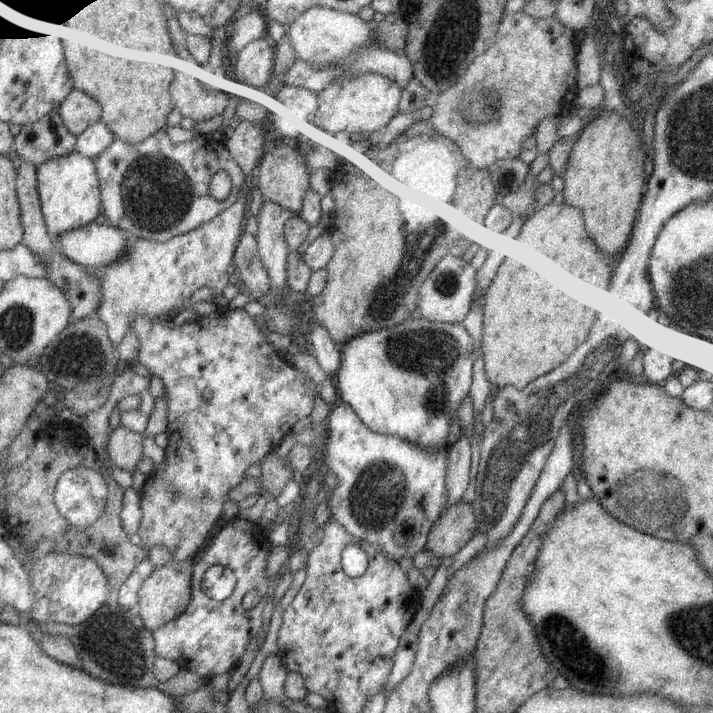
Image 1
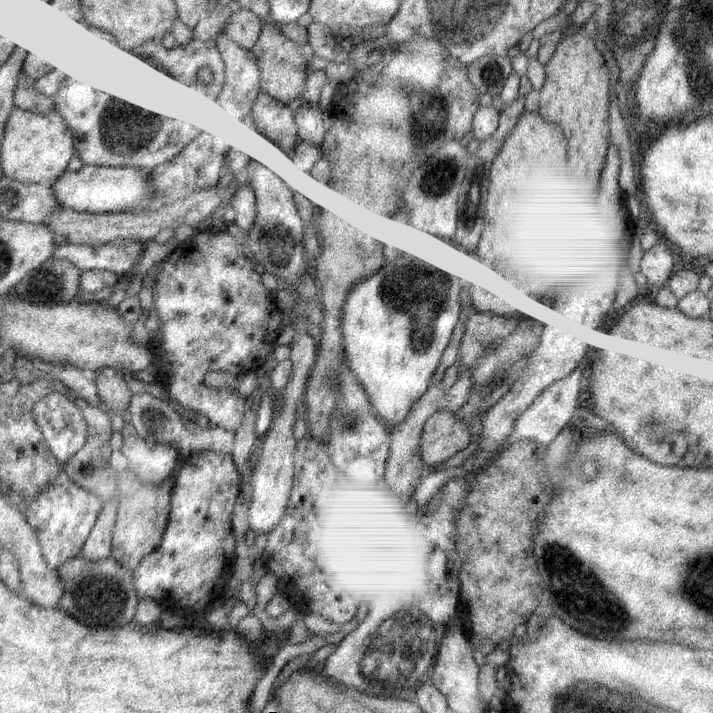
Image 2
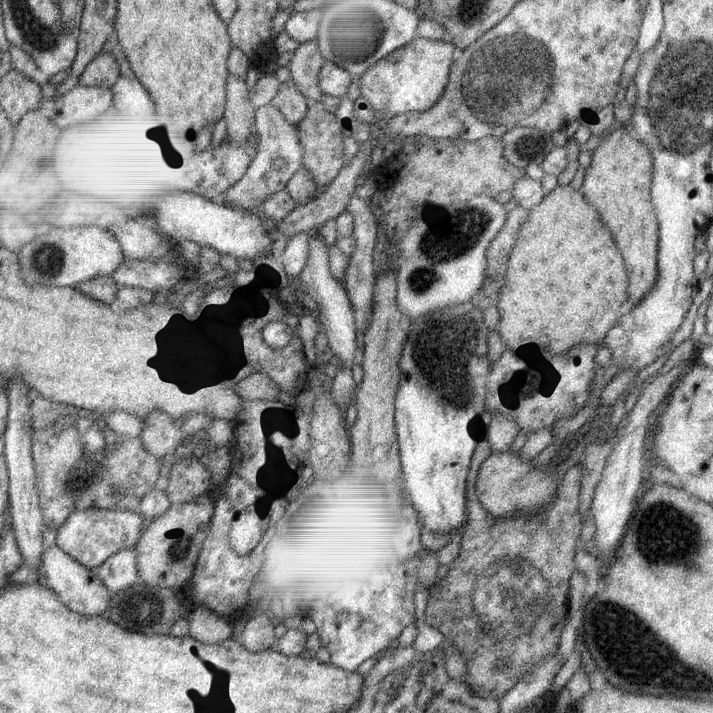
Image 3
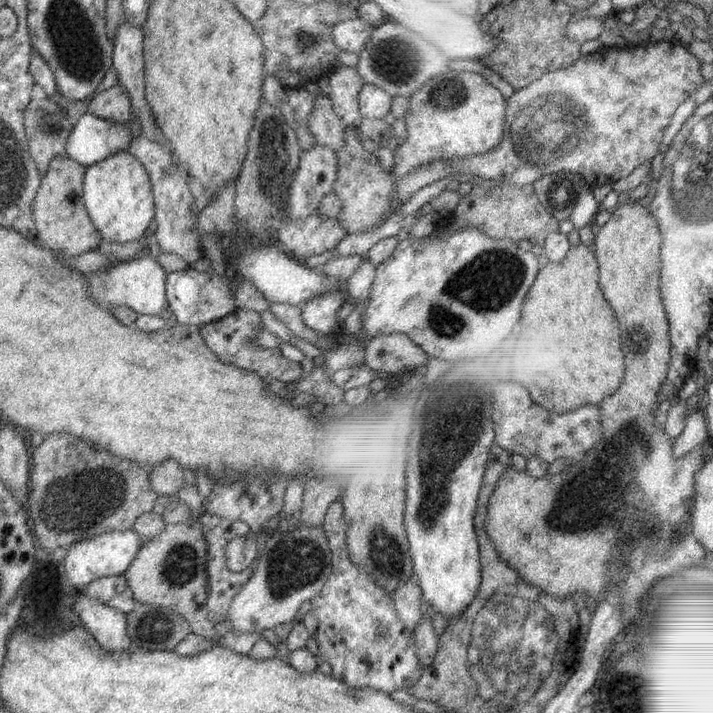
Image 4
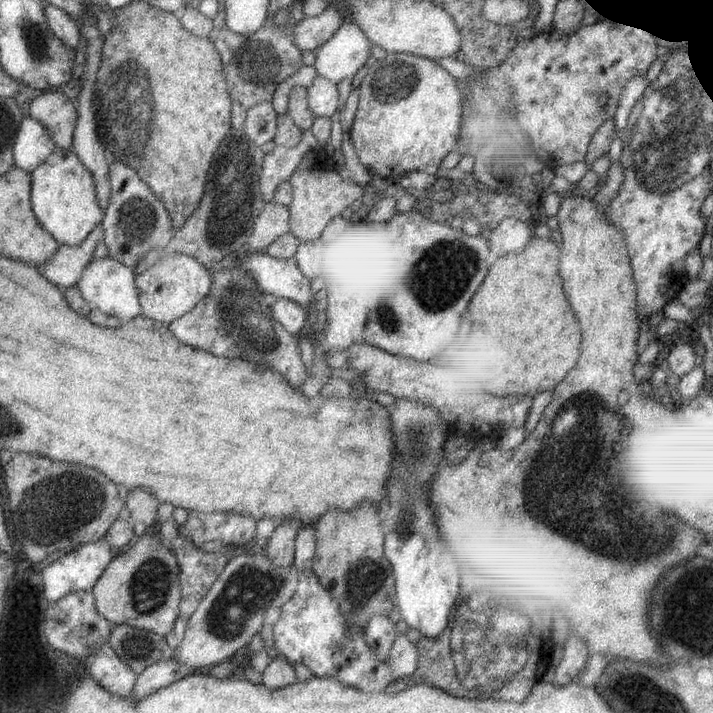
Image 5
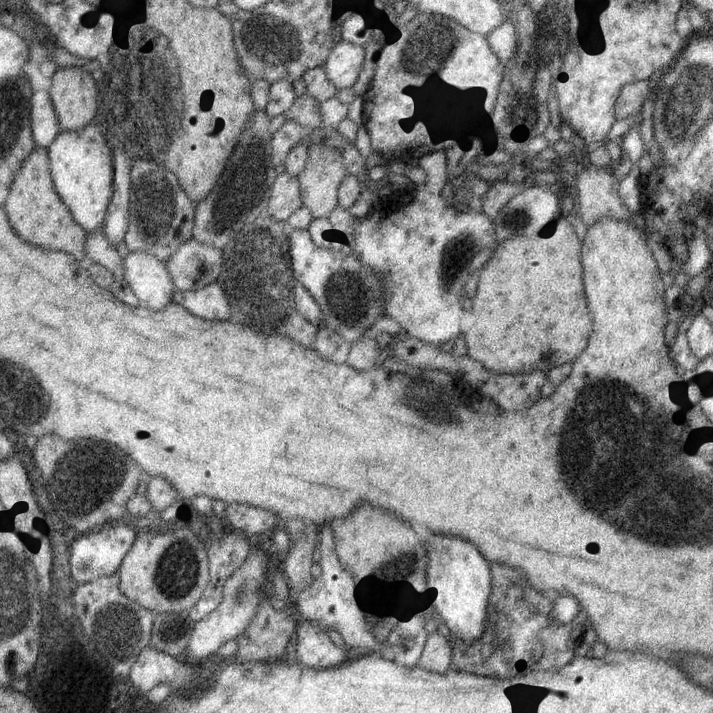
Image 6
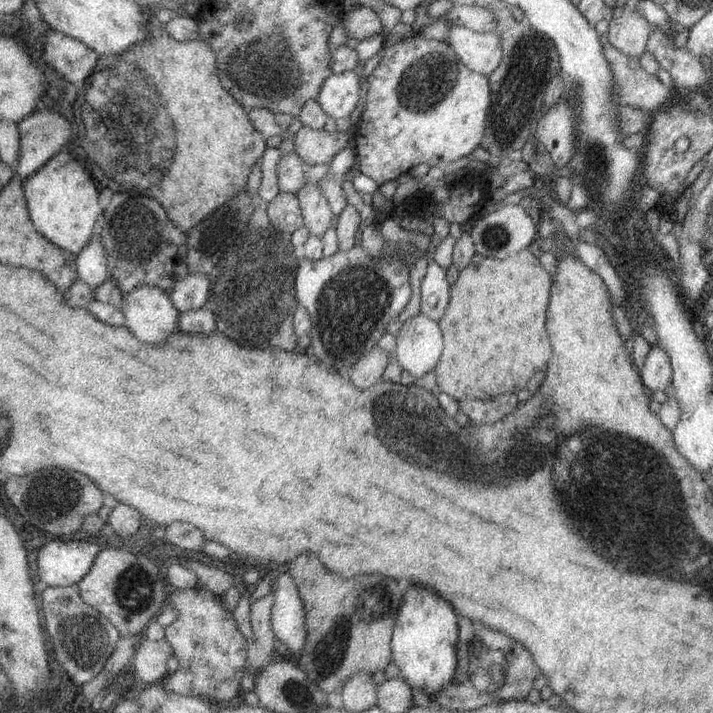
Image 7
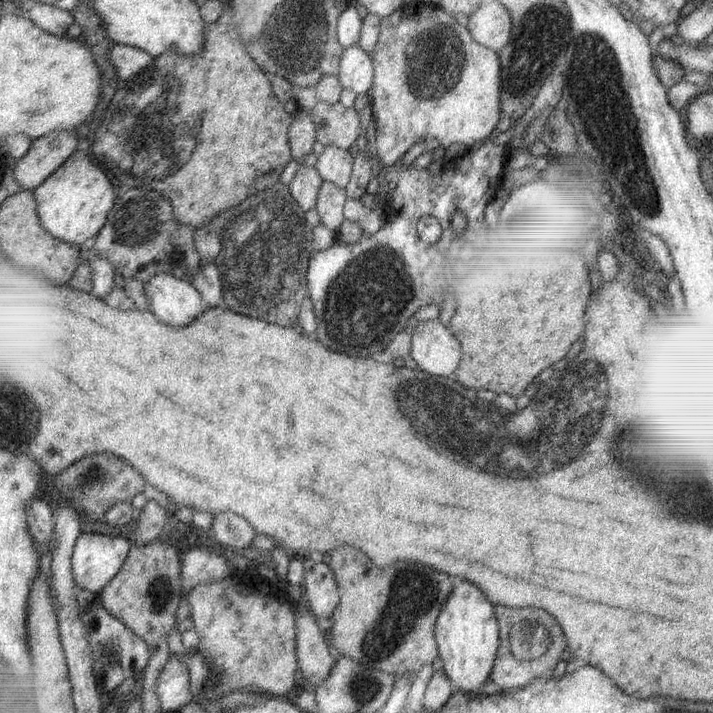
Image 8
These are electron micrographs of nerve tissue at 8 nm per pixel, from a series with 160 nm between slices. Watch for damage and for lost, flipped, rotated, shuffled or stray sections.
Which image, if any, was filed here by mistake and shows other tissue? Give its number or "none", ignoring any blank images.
none

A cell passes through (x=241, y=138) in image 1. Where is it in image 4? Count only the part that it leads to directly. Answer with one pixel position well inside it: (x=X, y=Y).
(x=326, y=127)

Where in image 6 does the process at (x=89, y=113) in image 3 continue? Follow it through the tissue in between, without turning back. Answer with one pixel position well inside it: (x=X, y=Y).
(x=44, y=120)

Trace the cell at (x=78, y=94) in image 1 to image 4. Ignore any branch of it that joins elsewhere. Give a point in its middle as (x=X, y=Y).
(x=113, y=103)

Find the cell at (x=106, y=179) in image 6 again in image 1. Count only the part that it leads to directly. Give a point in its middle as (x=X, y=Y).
(x=68, y=186)

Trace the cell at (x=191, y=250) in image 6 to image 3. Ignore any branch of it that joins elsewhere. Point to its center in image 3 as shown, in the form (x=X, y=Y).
(x=68, y=209)

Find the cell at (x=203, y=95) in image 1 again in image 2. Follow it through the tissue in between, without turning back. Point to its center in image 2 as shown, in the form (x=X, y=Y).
(x=191, y=1)

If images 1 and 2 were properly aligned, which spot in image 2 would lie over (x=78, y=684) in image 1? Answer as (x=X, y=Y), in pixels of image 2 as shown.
(x=57, y=633)

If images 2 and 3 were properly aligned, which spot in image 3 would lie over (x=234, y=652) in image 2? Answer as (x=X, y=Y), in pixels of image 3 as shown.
(x=256, y=679)

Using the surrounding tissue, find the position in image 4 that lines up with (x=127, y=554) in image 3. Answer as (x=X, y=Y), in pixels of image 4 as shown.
(x=131, y=568)

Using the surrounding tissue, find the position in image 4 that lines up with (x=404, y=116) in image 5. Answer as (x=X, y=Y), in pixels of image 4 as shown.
(x=465, y=130)

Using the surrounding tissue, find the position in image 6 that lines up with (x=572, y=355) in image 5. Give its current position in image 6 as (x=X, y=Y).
(x=592, y=329)

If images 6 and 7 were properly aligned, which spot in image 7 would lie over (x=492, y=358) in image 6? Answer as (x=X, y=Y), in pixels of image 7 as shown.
(x=467, y=374)

